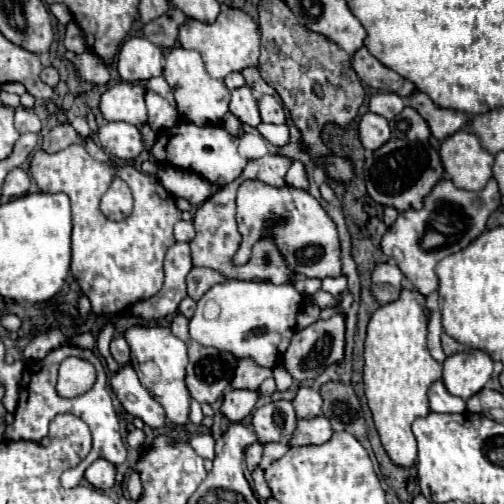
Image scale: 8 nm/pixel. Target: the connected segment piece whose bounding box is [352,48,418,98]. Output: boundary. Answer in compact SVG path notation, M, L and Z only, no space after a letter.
M360 48L354 54L352 68L356 70L356 74L360 76L362 82L366 82L368 86L372 86L376 90L394 92L394 94L398 94L402 98L410 98L412 94L418 92L418 88L410 80L402 78L394 70L386 68L384 64L380 64L366 48Z

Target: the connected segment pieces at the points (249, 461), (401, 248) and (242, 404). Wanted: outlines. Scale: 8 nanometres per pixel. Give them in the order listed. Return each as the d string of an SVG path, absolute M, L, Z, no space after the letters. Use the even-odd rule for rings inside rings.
M256 442L246 449L246 464L247 468L252 471L260 464L260 458L262 458L262 450L264 450L264 444L262 442Z
M444 178L444 180L440 180L440 184L436 184L436 188L432 190L432 196L428 196L428 200L424 200L424 206L420 210L400 212L396 224L392 228L388 228L388 232L382 238L382 252L388 258L394 258L398 268L412 282L412 286L420 294L426 296L426 294L438 290L438 276L434 272L436 264L444 256L460 252L462 248L466 248L474 238L478 238L486 230L486 220L498 208L500 198L502 196L498 192L496 180L490 180L488 186L480 192L470 192L470 190L454 186L452 180ZM428 230L436 230L436 232L444 234L448 238L448 242L440 248L424 250L422 238Z
M228 390L222 400L222 414L228 416L230 422L242 422L250 416L258 402L258 390Z

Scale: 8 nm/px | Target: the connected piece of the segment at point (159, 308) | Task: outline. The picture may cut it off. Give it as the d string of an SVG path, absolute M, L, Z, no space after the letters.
M176 242L164 258L164 286L148 300L134 304L134 314L144 320L158 320L178 312L178 304L186 298L186 276L192 270L188 242Z

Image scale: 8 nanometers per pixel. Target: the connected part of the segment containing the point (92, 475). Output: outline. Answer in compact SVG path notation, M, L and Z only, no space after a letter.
M100 458L100 460L96 460L96 462L92 462L92 464L88 466L84 478L86 478L94 488L108 492L108 490L112 490L114 484L116 484L116 468L114 468L108 460L102 460L102 458Z

